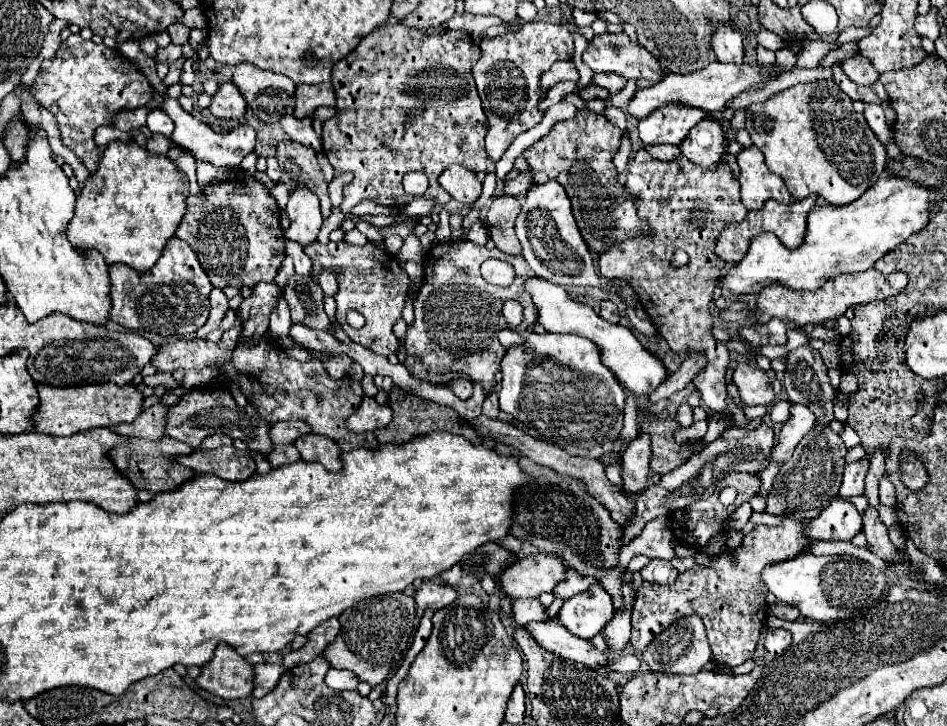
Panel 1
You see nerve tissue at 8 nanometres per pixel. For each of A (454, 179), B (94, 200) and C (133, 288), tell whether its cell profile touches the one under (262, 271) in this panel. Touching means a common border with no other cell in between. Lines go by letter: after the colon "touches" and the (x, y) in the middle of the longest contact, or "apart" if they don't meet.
A: apart
B: touches (183, 216)
C: touches (196, 258)

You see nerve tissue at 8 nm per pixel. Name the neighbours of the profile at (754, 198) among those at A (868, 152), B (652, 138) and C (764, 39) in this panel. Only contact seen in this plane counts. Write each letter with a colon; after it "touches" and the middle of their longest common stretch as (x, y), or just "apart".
A: touches (773, 172)
B: apart
C: apart

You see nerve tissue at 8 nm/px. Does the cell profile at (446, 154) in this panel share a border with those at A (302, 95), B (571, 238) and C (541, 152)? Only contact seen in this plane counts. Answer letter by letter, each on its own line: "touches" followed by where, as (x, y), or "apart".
A: touches (333, 91)
B: apart
C: apart

